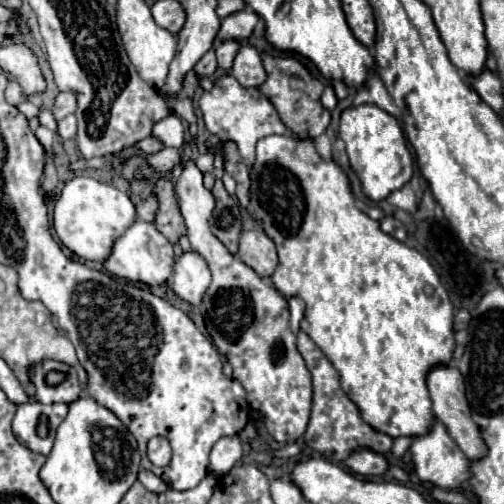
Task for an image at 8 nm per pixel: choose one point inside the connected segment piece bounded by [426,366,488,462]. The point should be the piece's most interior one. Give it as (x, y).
(446, 385)

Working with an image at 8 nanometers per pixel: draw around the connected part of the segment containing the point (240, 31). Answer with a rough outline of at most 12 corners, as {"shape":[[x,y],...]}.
{"shape":[[240,10],[222,20],[216,44],[248,40],[258,22],[252,10]]}

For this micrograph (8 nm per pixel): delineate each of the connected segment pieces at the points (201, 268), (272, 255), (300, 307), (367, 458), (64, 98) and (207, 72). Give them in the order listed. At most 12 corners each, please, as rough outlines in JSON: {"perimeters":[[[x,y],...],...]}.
{"perimeters":[[[196,250],[174,262],[172,290],[198,306],[210,268]],[[260,228],[242,232],[238,254],[262,278],[278,264]],[[294,296],[290,304],[290,328],[296,334],[304,316],[304,302]],[[358,450],[344,462],[360,476],[384,476],[390,462],[372,450]],[[60,92],[54,102],[54,118],[76,112],[74,92]],[[216,46],[194,66],[198,76],[212,76],[218,68]]]}

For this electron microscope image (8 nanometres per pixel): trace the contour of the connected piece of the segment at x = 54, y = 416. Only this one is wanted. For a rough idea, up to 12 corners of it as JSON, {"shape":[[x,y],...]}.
{"shape":[[20,404],[14,436],[48,456],[66,404]]}

